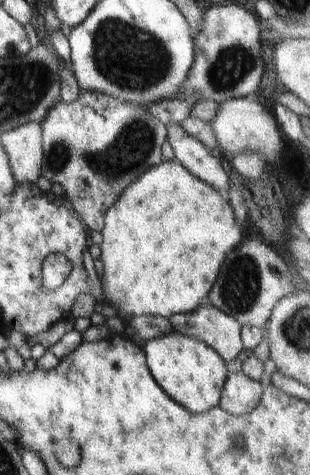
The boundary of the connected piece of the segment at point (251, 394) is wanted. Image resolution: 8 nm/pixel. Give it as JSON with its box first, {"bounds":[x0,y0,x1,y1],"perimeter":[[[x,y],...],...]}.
{"bounds":[217,371,261,417],"perimeter":[[[241,371],[227,373],[217,407],[238,417],[251,412],[259,404],[261,393],[259,382],[249,380]]]}

